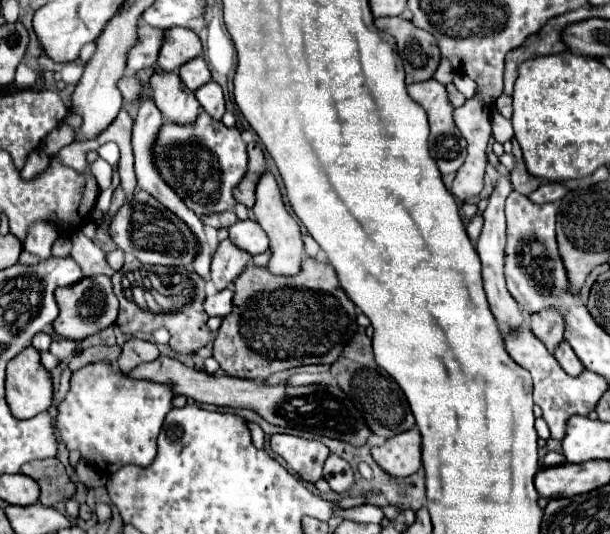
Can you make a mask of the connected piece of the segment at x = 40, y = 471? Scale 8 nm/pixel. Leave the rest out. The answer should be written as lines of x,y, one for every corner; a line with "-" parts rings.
42,459
42,461
30,461
22,465
20,473
32,477
42,493
40,493
40,503
54,507
62,499
70,499
76,491
74,483
68,479
64,465
58,459

